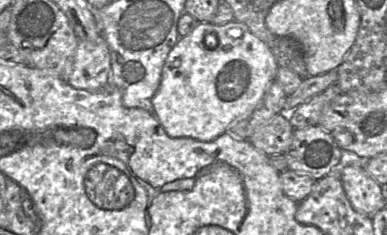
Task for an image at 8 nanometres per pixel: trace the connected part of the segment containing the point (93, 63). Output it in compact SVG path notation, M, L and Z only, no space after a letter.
M99 36L95 41L79 41L73 57L72 72L67 83L77 89L97 91L110 83L111 56L106 41Z

